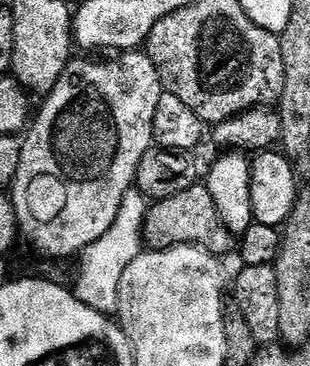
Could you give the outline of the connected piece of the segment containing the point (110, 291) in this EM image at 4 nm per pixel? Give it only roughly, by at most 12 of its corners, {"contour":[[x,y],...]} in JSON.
{"contour":[[132,197],[80,252],[74,294],[111,316],[122,273],[142,254],[145,208]]}

